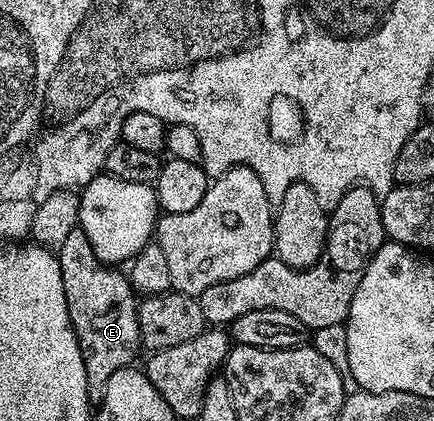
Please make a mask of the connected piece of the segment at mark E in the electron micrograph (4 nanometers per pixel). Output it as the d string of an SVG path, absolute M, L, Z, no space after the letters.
M78 228L67 235L67 240L56 247L59 268L63 276L63 296L67 300L67 312L77 337L87 372L87 388L90 403L99 404L107 380L124 366L133 366L137 350L142 349L139 320L137 319L138 295L124 273L95 256L91 240Z

